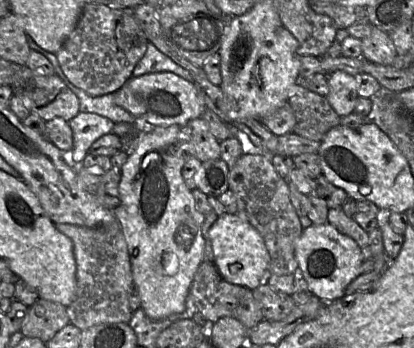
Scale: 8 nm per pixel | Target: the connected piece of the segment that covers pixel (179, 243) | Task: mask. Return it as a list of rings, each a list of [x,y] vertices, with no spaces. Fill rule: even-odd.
[[[136,120],[133,126],[136,134],[130,140],[132,154],[121,169],[120,203],[114,215],[128,246],[141,307],[150,319],[162,320],[185,310],[193,277],[203,262],[204,215],[182,176],[182,168],[190,156],[190,137],[181,130],[183,126],[155,126],[141,120]],[[164,252],[172,252],[177,259],[174,273],[168,273],[162,265]]]

